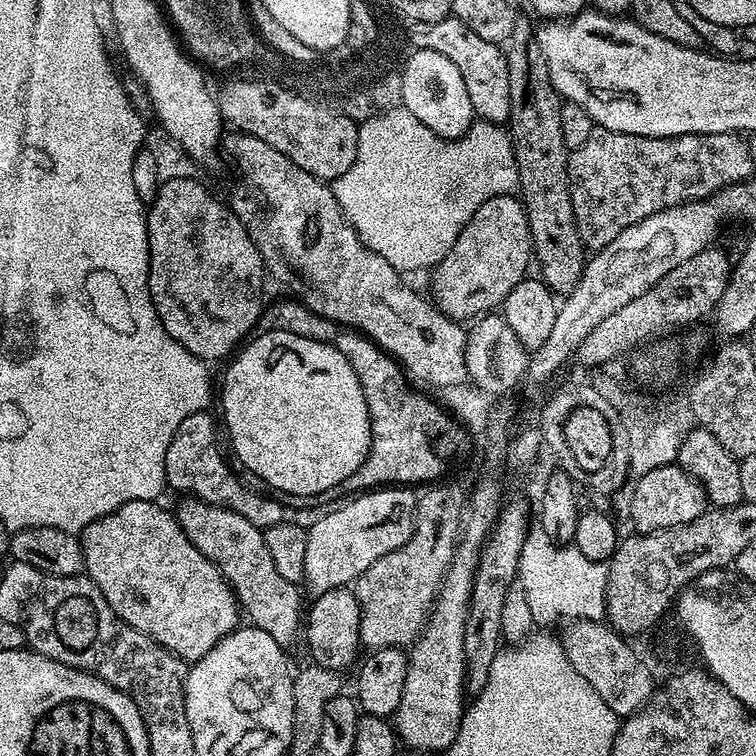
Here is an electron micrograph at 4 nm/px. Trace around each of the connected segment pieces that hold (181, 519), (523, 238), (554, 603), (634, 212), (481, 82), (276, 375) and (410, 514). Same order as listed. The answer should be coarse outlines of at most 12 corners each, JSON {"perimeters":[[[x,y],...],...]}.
{"perimeters":[[[184,498],[186,538],[224,575],[251,627],[291,646],[301,589],[274,570],[262,529]],[[523,203],[478,206],[431,269],[451,320],[503,305],[529,275]],[[531,529],[518,582],[535,625],[605,615],[608,564]],[[593,127],[568,154],[585,249],[753,179],[739,135]],[[450,15],[430,50],[446,54],[481,120],[511,117],[505,49]],[[278,330],[218,404],[242,467],[322,494],[372,449],[346,354]],[[385,486],[306,528],[303,583],[355,585],[416,529],[417,493]]]}

